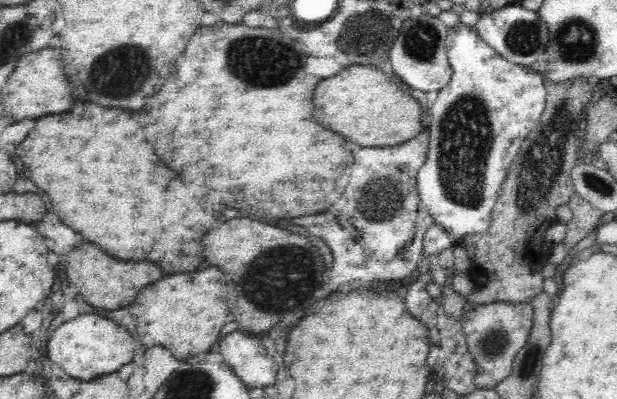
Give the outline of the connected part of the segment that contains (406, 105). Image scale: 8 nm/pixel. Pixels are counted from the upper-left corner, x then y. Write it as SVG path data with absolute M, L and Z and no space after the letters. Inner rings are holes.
M350 66L336 76L322 80L314 90L314 118L342 134L344 138L358 142L362 148L402 144L422 132L420 103L406 94L400 84L386 78L384 72L370 66Z

